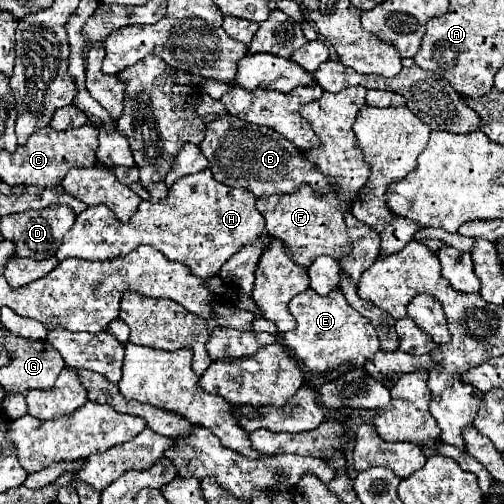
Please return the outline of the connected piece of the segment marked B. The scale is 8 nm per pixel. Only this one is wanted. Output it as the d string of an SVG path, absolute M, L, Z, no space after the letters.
M234 115L218 117L206 125L206 137L200 143L202 153L210 161L210 171L218 183L228 187L244 187L256 197L268 197L274 193L294 193L300 185L310 185L318 195L330 193L336 187L328 177L306 159L288 139L274 129L246 123Z

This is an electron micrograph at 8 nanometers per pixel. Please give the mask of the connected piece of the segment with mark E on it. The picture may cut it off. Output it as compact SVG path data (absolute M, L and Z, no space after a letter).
M308 289L296 295L288 307L296 319L296 329L282 335L284 345L312 373L330 373L342 363L362 365L380 349L376 329L366 317L362 317L354 307L348 305L340 289L334 289L326 297L320 297L318 293Z

